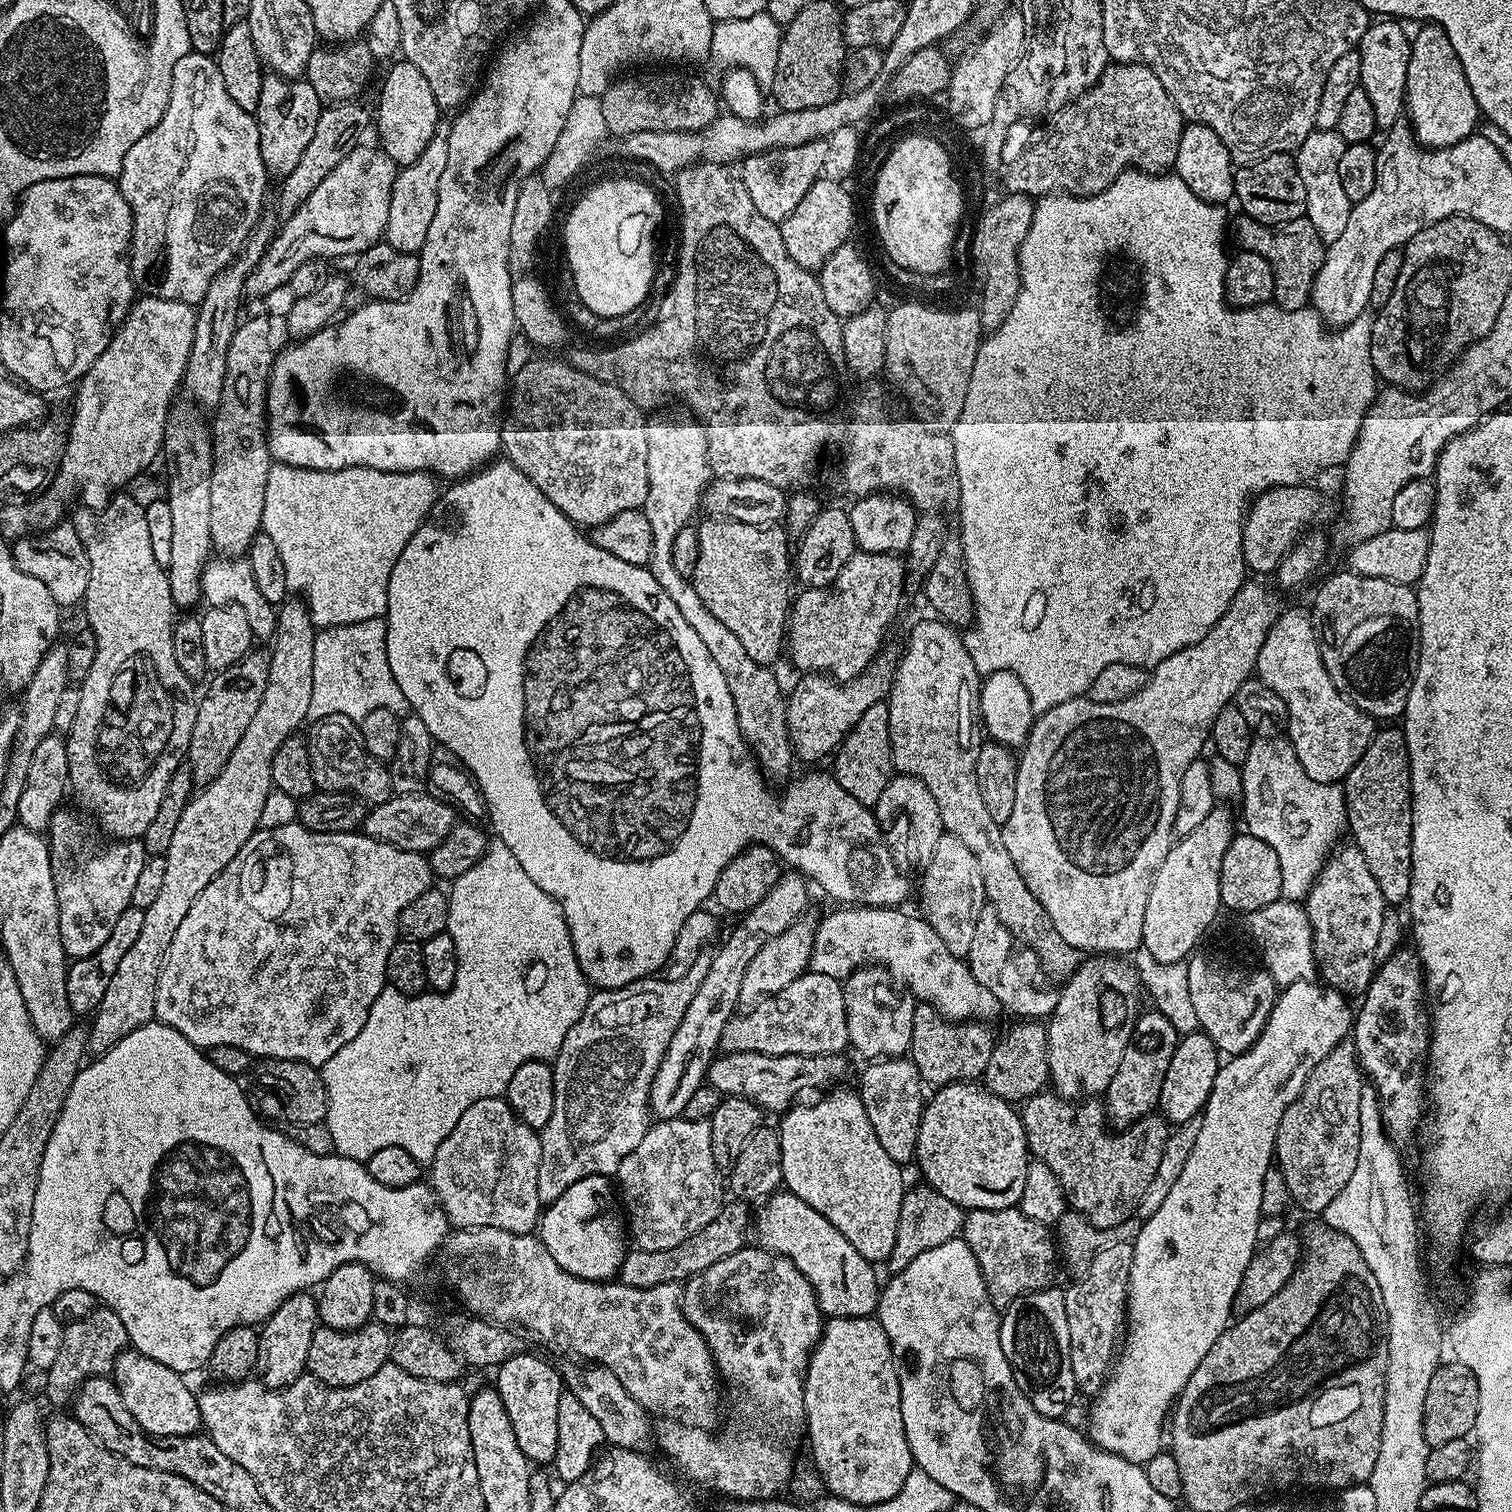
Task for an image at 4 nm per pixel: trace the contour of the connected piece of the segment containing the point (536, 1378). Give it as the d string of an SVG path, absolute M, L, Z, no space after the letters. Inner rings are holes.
M525 1350L503 1360L495 1372L494 1387L502 1398L502 1406L506 1406L510 1426L514 1426L518 1450L522 1450L522 1454L533 1465L551 1465L554 1450L558 1446L558 1398L566 1391L559 1367L535 1356L531 1350Z

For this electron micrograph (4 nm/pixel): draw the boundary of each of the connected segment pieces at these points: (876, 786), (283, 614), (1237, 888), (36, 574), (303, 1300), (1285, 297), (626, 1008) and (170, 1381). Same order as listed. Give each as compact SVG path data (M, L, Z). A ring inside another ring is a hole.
M887 703L870 706L870 710L858 718L855 726L848 731L847 738L836 749L835 760L834 775L838 786L842 786L850 798L858 798L858 802L875 806L878 798L882 798L882 790L886 790L894 775L890 750L890 710Z
M289 598L279 605L276 613L276 634L270 647L270 678L266 678L266 694L246 726L246 734L238 741L238 746L230 754L226 766L218 778L203 785L188 801L182 818L170 838L170 846L164 853L166 874L159 888L159 895L150 907L144 910L142 931L134 946L126 950L110 986L106 986L106 998L96 1008L91 1017L92 1028L87 1029L88 1048L93 1053L108 1052L115 1044L122 1042L126 1034L138 1030L155 1017L154 1002L160 971L164 965L166 950L174 942L178 926L194 898L210 886L210 882L246 846L246 842L260 828L262 806L266 794L274 787L272 783L272 763L278 746L286 738L301 731L300 723L309 719L310 693L314 691L314 638L317 627L313 624L308 605L300 598Z
M1247 834L1233 835L1230 846L1226 846L1226 854L1222 857L1222 870L1218 882L1220 903L1225 909L1239 914L1247 914L1254 910L1262 910L1262 906L1270 906L1270 902L1282 897L1282 866L1278 863L1278 854L1262 838L1254 838Z
M61 522L55 528L49 528L34 536L24 536L11 545L12 561L22 570L22 574L30 574L30 578L38 578L54 594L54 602L61 609L68 610L71 604L79 605L86 594L86 586L90 583L90 558L86 558L86 546L82 546L82 538L74 530L71 522Z
M311 1291L295 1292L270 1319L264 1321L259 1329L257 1369L262 1373L267 1388L283 1388L292 1384L297 1378L305 1375L310 1354L310 1338L314 1338L314 1330L318 1327L318 1300Z
M1240 214L1236 220L1236 240L1245 252L1262 254L1276 272L1276 295L1274 302L1287 312L1307 309L1312 295L1312 283L1318 270L1324 265L1326 245L1318 238L1318 230L1307 216L1294 218L1294 222L1271 225L1260 224L1254 218Z
M701 954L694 966L677 980L648 977L624 987L597 989L589 995L582 1018L570 1026L562 1050L558 1050L555 1060L551 1061L554 1114L550 1114L550 1122L539 1129L542 1158L538 1162L538 1198L541 1205L553 1204L569 1186L587 1176L615 1177L626 1154L642 1142L650 1127L648 1095L651 1082L671 1036L678 1029L678 1022L682 1022L682 1014L686 1014L686 1006L690 1006L698 986L702 986L702 978L706 978L708 962L709 957Z
M125 1350L120 1353L110 1376L122 1394L122 1402L126 1402L126 1410L134 1414L138 1426L151 1436L190 1436L201 1431L197 1393L191 1392L184 1381L187 1379L170 1370L170 1366L162 1366L162 1362L154 1362L154 1358L146 1358L135 1350Z

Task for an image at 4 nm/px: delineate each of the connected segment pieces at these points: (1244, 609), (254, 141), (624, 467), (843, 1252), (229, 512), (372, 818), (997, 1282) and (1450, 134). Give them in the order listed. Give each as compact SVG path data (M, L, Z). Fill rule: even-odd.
M1245 583L1238 594L1232 600L1222 618L1194 646L1186 650L1178 650L1178 654L1170 654L1161 664L1151 669L1148 684L1138 690L1126 702L1114 702L1113 704L1099 704L1087 698L1062 702L1062 706L1054 706L1048 712L1037 715L1030 734L1028 743L1023 745L1016 765L1016 785L1014 786L1014 810L1010 810L1010 818L1002 825L1006 850L1010 850L1010 858L1014 858L1014 866L1018 866L1018 874L1022 874L1022 882L1030 886L1030 894L1038 898L1038 902L1044 907L1044 913L1048 915L1048 921L1054 928L1063 932L1066 942L1070 946L1079 948L1084 954L1124 954L1122 952L1135 953L1144 943L1142 938L1142 918L1146 918L1146 906L1150 898L1150 886L1154 882L1154 874L1158 866L1162 866L1162 858L1172 849L1175 833L1175 815L1180 808L1180 787L1186 768L1190 766L1209 743L1214 726L1214 718L1223 708L1229 707L1236 699L1238 686L1242 682L1253 679L1258 662L1258 654L1262 650L1262 642L1266 642L1266 634L1274 626L1274 622L1280 617L1282 603L1268 588L1260 584Z
M191 51L174 62L166 114L162 114L162 122L154 130L142 134L126 150L118 183L132 207L133 284L144 296L199 305L210 282L214 282L214 274L238 255L256 228L265 211L264 187L270 183L262 162L256 117L226 94L226 82L222 82L220 68L212 56Z
M533 358L530 362L526 362L526 366L522 366L522 370L518 370L516 376L511 377L510 387L506 392L506 415L500 425L502 452L511 464L518 466L518 470L526 474L526 478L530 478L530 482L534 482L534 486L538 486L538 490L542 490L542 494L546 494L546 498L550 498L550 502L554 502L554 506L558 506L558 510L562 510L562 514L566 514L568 520L591 530L599 524L605 524L610 518L622 514L622 510L644 507L650 486L650 469L646 466L649 421L644 420L644 416L646 416L645 409L638 407L626 394L622 394L618 386L610 386L598 378L590 378L590 374L582 374L582 370L578 370L571 362L564 361L563 364L560 360Z
M777 1190L763 1201L764 1209L754 1216L754 1236L758 1239L759 1247L765 1248L768 1252L776 1252L779 1256L785 1256L810 1282L810 1286L816 1295L816 1301L821 1313L825 1317L833 1316L872 1316L876 1311L876 1303L880 1300L881 1281L876 1281L876 1272L873 1261L862 1258L846 1238L814 1206L806 1206L802 1198L798 1198L793 1192L787 1190Z
M267 315L252 316L249 320L241 319L234 330L234 338L230 338L230 350L226 350L226 378L222 386L222 398L214 409L216 417L210 420L210 431L212 433L212 477L210 478L210 538L212 547L221 557L240 558L247 553L250 542L256 533L261 531L262 522L262 502L266 502L266 478L270 474L274 463L272 456L268 453L268 421L266 419L266 409L264 403L268 397L268 375L272 369L274 359L274 347L272 348L272 324L273 321Z
M393 794L386 802L367 809L362 825L364 835L398 846L407 852L429 853L457 823L457 813L431 794Z
M1019 1207L1006 1210L971 1209L965 1215L962 1238L974 1250L978 1266L984 1275L986 1290L997 1310L1008 1307L1014 1298L1053 1283L1052 1271L1058 1268L1058 1245L1049 1225L1026 1218Z
M1429 23L1417 28L1416 36L1414 32L1411 37L1410 62L1406 66L1406 120L1417 144L1429 150L1449 148L1477 131L1482 113L1446 30Z

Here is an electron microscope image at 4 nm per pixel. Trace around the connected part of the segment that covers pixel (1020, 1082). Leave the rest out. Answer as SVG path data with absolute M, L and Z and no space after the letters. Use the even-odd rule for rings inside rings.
M1028 1018L1023 1022L1016 1022L1001 1040L999 1037L993 1043L990 1062L986 1062L982 1083L985 1088L998 1094L998 1098L1009 1102L1023 1102L1035 1096L1037 1092L1045 1091L1049 1083L1045 1025Z

